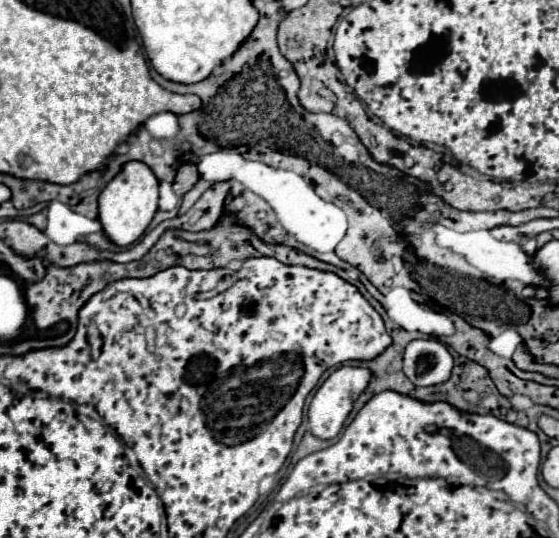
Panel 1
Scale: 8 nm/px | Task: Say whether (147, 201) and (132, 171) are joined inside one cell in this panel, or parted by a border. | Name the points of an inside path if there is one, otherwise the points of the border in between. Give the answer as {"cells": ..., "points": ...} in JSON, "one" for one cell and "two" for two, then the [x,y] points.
{"cells":"one","points":[[138,187]]}

